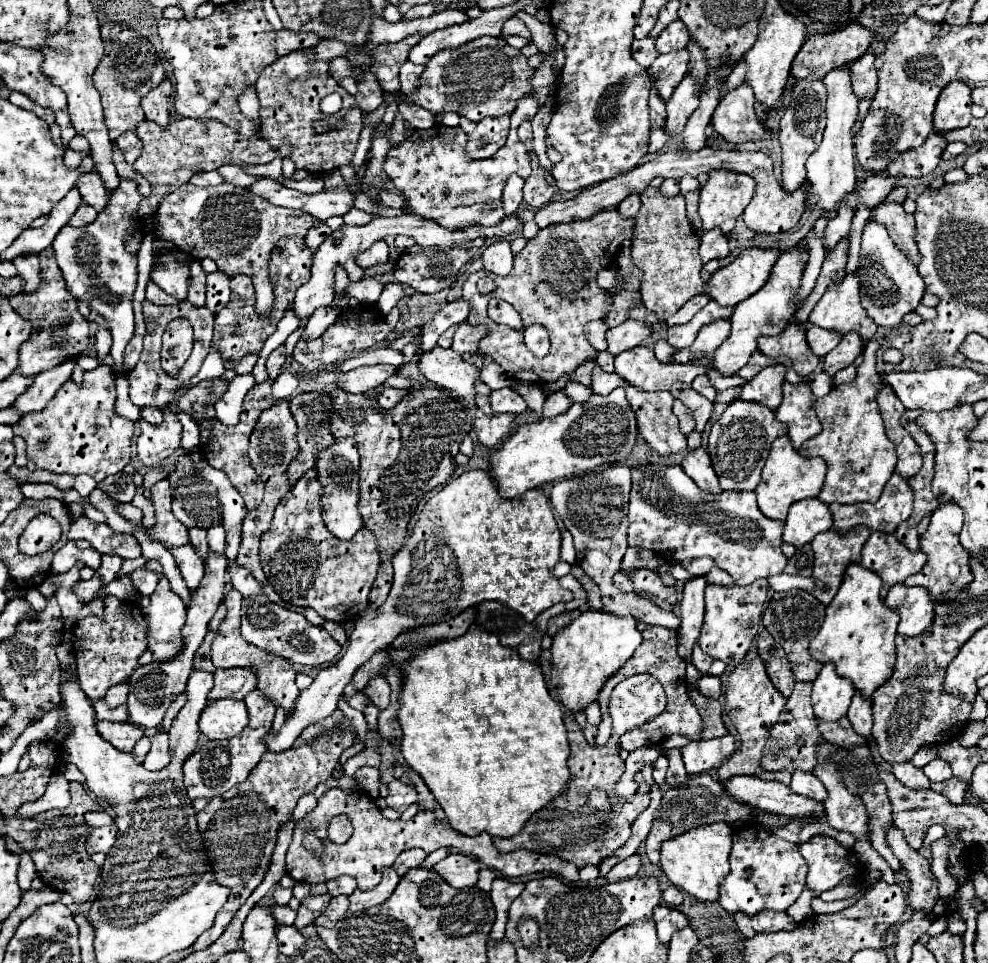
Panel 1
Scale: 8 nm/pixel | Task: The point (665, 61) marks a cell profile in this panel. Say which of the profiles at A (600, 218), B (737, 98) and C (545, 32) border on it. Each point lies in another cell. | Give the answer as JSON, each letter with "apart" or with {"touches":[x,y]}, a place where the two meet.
{"A":"apart","B":"apart","C":"apart"}

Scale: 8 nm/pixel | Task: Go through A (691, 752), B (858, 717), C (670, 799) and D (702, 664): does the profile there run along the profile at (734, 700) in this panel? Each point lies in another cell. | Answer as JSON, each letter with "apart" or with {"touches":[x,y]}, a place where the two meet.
{"A":{"touches":[729,757]},"B":"apart","C":{"touches":[718,778]},"D":"apart"}

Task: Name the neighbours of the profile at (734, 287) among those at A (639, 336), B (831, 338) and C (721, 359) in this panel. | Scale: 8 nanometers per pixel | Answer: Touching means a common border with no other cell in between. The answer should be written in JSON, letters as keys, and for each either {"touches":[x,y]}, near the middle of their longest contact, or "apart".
{"A":"apart","B":"apart","C":{"touches":[764,284]}}

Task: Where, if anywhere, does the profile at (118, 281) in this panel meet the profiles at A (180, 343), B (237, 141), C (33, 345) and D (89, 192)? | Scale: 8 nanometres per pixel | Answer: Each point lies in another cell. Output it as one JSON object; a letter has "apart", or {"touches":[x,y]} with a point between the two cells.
{"A":"apart","B":{"touches":[138,212]},"C":{"touches":[62,275]},"D":{"touches":[107,203]}}

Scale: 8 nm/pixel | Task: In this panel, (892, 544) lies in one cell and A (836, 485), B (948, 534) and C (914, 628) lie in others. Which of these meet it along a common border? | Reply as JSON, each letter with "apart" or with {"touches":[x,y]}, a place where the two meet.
{"A":"apart","B":{"touches":[921,567]},"C":{"touches":[891,587]}}

